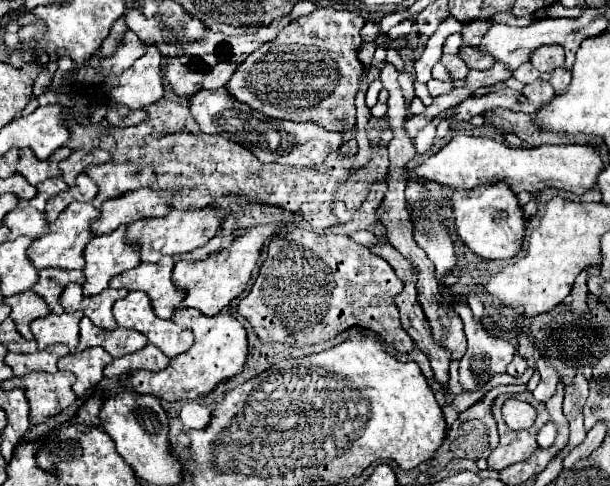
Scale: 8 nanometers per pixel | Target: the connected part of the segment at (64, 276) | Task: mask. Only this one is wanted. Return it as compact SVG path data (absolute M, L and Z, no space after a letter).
M41 269L39 271L39 281L35 283L33 291L37 295L41 295L49 307L51 307L51 313L63 313L63 305L59 301L63 289L67 283L83 283L85 281L85 275L81 269L75 269L75 271L69 271L69 269Z

